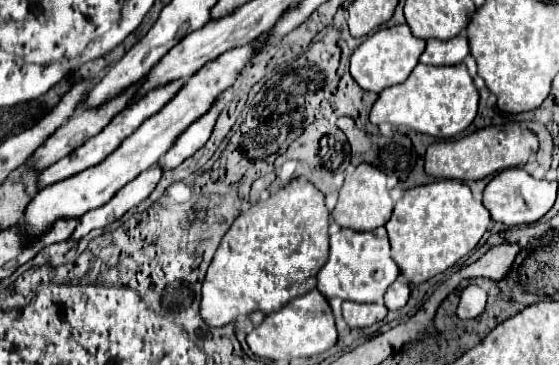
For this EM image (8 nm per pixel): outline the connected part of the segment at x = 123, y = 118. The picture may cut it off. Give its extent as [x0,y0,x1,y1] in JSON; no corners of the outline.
[39,82,183,188]

